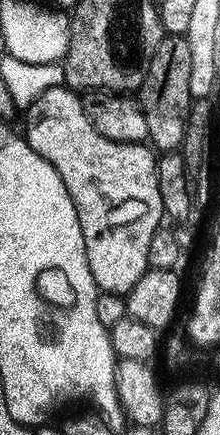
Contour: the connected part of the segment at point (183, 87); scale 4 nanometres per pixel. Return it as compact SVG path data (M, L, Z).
M170 35L161 40L139 92L139 102L147 117L149 143L161 153L180 152L185 146L189 114L195 102L191 93L191 45L185 36Z

